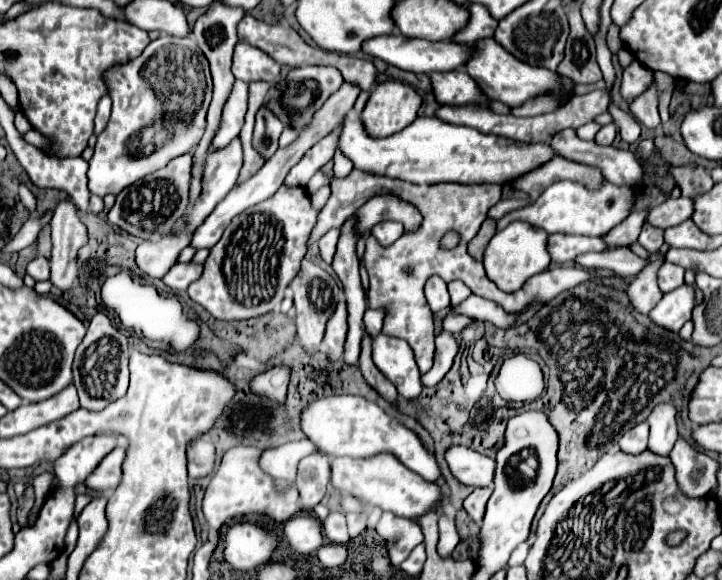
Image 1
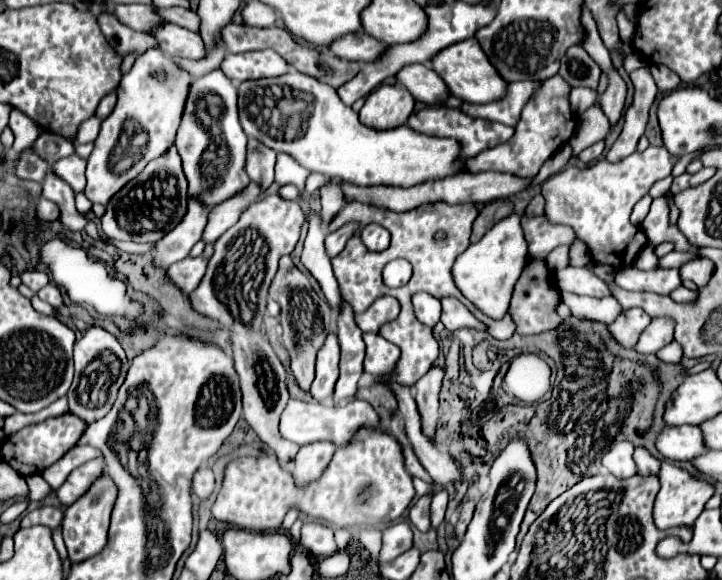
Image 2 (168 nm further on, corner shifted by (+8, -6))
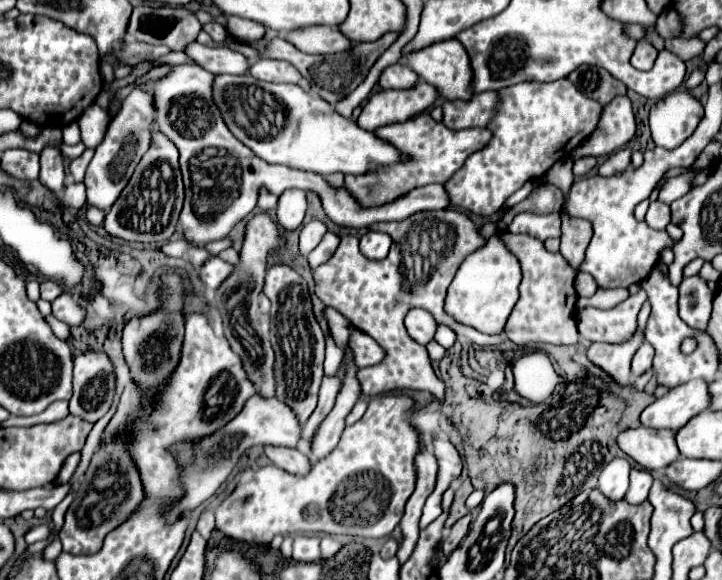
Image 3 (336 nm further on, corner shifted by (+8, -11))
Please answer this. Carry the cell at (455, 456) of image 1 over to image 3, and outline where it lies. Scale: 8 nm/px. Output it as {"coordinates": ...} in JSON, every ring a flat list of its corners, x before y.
{"coordinates":[[358,329,350,335,348,345,350,349,354,349,356,365,376,365,384,359,384,349,376,341,372,341,370,335,364,335]]}

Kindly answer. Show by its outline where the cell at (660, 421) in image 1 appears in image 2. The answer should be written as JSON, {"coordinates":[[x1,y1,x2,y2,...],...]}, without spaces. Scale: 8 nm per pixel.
{"coordinates":[[636,448,634,450,634,462,638,466,640,476,658,474,658,470,660,470,660,460,656,460,646,448]]}

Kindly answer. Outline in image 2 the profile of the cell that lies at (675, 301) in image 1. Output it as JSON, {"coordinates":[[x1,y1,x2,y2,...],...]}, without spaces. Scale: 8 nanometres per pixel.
{"coordinates":[[654,318,654,322,650,322,648,330,644,330,644,334,640,336,640,340,636,344,636,352,638,354,656,354,660,348,670,344,672,340,674,340,672,320]]}

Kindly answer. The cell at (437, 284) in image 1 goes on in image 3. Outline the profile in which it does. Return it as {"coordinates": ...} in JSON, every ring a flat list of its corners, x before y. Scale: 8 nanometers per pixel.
{"coordinates":[[412,309,412,311,408,311,404,325,406,325,410,337,412,337,414,341,418,341,420,345,426,345,426,343,434,337,436,327,438,327,438,323,432,319,432,313,422,311,422,309]]}

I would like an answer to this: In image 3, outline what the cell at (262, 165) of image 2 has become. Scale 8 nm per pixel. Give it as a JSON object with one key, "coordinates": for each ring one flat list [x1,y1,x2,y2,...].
{"coordinates":[[266,187,260,189,260,195,258,195,258,209,260,211,270,213,276,207,276,203,278,203,278,197,274,193,270,193]]}

